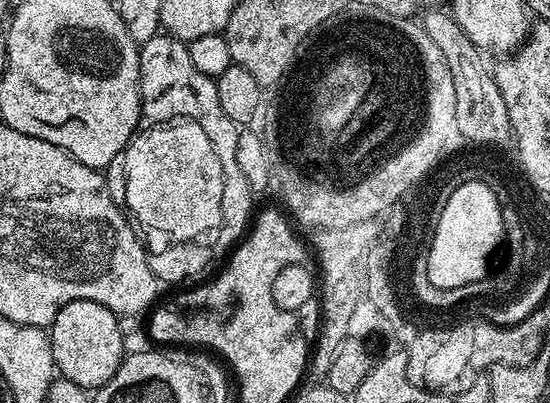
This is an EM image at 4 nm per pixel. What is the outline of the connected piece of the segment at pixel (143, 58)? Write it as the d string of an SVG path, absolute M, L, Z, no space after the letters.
M161 33L150 37L150 41L139 44L140 49L140 113L148 125L167 124L176 120L195 120L210 139L216 139L214 150L223 167L228 167L228 179L240 175L236 171L238 161L232 163L232 155L237 156L242 145L242 135L238 131L232 135L237 124L226 117L218 101L215 78L201 73L190 61L188 43L175 39L173 35Z

